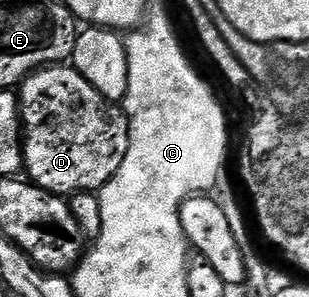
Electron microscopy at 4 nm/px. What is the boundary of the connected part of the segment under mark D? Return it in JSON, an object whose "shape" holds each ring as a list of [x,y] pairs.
{"shape":[[[59,63],[49,67],[43,67],[30,74],[20,86],[20,129],[24,134],[22,137],[22,159],[25,172],[29,180],[39,185],[44,191],[56,193],[59,197],[66,199],[75,193],[94,193],[100,190],[112,180],[116,171],[120,171],[120,163],[124,163],[124,155],[128,155],[128,143],[130,142],[130,124],[125,112],[117,104],[105,101],[92,85],[69,64]]]}

